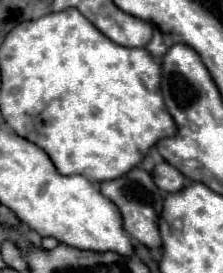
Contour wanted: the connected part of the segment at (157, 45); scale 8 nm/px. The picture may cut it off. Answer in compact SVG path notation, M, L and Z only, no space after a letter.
M156 30L154 32L154 38L150 40L150 44L146 46L146 50L150 52L150 56L154 56L156 60L166 52L166 46L164 46L164 40L162 40L162 32L160 30Z

